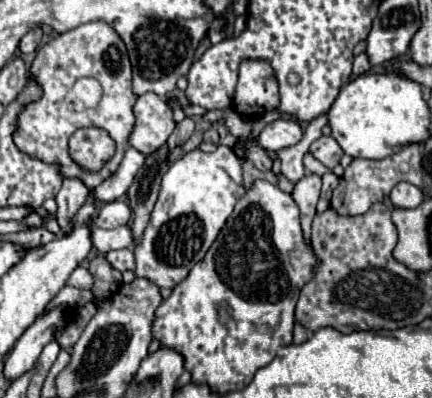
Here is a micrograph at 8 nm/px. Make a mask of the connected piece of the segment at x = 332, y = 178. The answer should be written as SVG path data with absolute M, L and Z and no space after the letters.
M326 172L322 176L322 194L320 194L320 202L318 202L318 212L326 210L330 204L328 204L328 198L332 196L332 190L334 186L338 186L338 176L334 172Z

